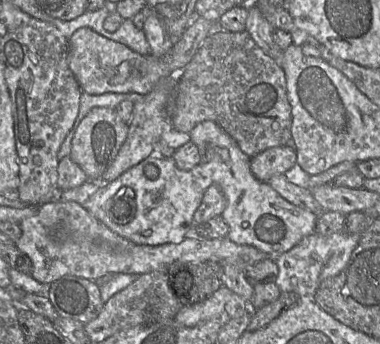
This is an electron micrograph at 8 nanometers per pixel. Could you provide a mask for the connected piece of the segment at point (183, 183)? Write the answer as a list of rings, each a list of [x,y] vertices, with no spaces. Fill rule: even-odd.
[[[155,151],[137,165],[129,168],[115,180],[102,185],[83,204],[83,207],[97,220],[105,224],[118,235],[140,245],[160,245],[180,243],[193,233],[194,213],[204,196],[203,188],[197,183],[192,171],[184,171],[176,166],[173,158],[164,158]],[[147,164],[159,168],[159,176],[149,179],[144,173]],[[129,187],[135,192],[137,211],[135,218],[128,224],[115,223],[106,213],[105,205],[122,188]]]

